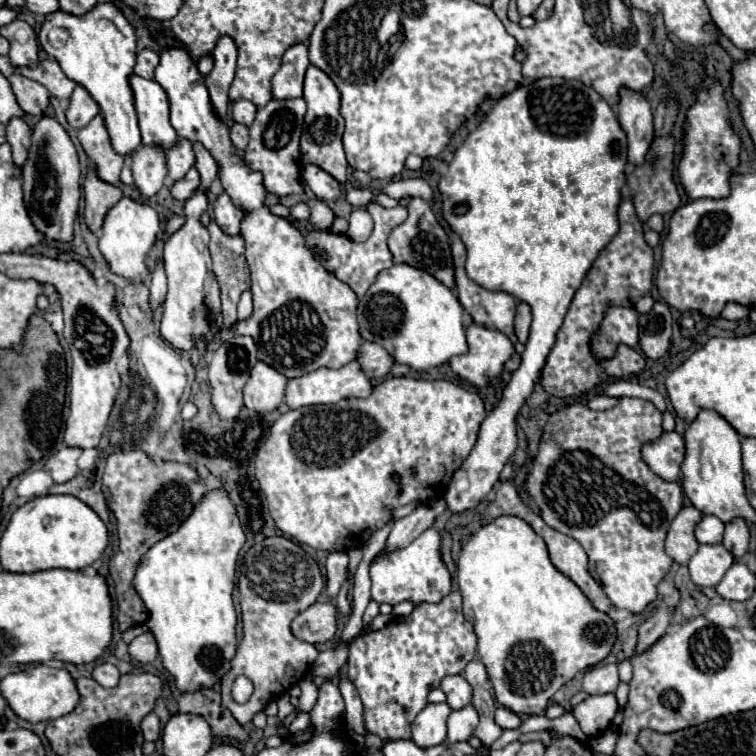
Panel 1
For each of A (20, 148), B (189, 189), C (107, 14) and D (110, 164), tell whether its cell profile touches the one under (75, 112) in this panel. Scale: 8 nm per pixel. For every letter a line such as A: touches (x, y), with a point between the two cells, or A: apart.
A: apart
B: apart
C: touches (90, 95)
D: touches (89, 121)

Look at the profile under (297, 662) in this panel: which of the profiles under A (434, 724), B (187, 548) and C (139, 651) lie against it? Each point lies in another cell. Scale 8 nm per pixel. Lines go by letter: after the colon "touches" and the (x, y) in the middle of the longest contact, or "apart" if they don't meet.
A: apart
B: touches (230, 665)
C: apart

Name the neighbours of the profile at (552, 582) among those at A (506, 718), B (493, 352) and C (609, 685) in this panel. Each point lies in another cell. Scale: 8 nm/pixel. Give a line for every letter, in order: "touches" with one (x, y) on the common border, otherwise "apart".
A: touches (511, 710)
B: apart
C: touches (592, 667)

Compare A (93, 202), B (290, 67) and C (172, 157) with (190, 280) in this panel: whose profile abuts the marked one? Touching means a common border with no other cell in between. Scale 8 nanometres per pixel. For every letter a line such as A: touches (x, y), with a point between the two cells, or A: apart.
A: apart
B: apart
C: touches (193, 154)

